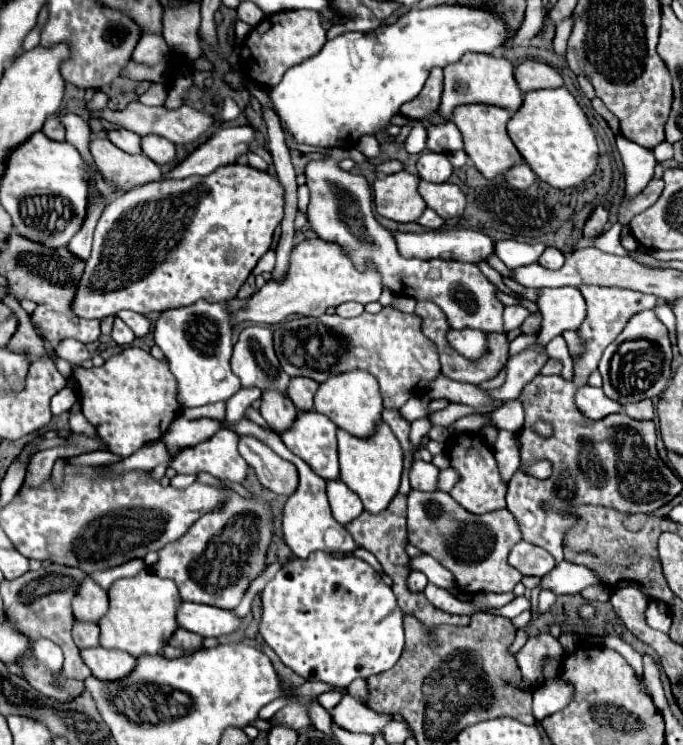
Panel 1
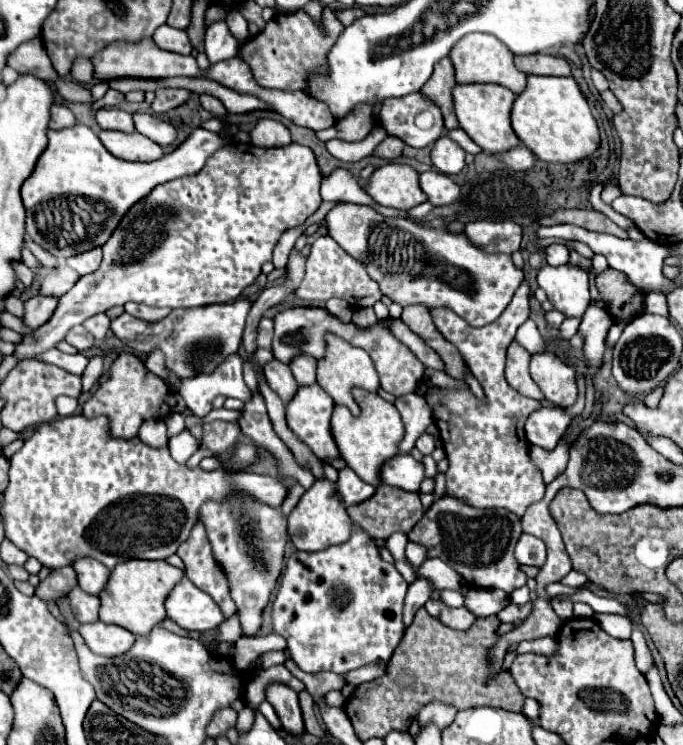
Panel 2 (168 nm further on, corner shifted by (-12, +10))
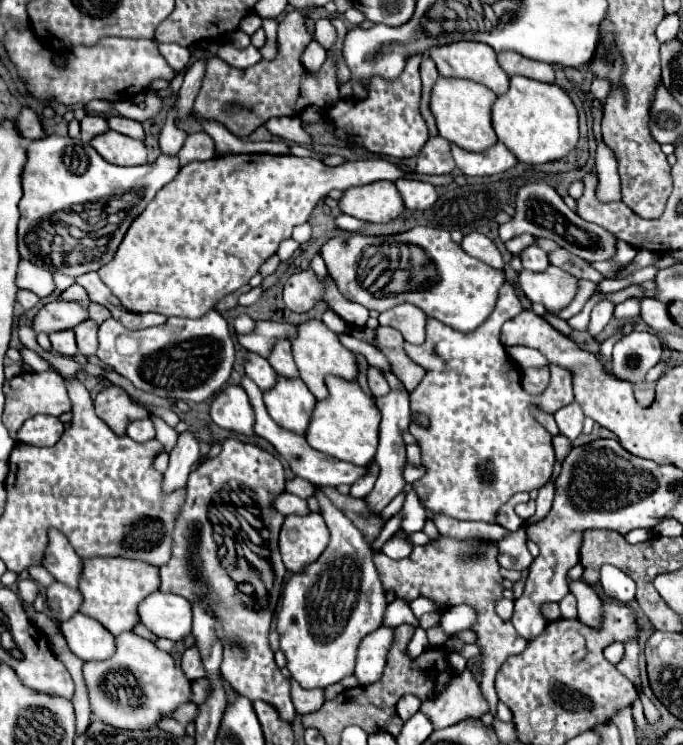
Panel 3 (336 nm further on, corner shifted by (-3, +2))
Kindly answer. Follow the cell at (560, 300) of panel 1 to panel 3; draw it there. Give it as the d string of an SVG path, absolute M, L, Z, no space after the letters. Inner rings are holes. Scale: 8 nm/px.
M553 265L539 273L521 269L519 285L533 303L543 303L551 311L567 307L579 289L579 281L573 275L567 275L563 269Z

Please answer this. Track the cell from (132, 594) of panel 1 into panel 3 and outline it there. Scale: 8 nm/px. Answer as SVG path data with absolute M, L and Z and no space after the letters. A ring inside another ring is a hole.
M95 557L83 559L83 573L79 579L79 591L83 595L81 613L97 619L111 635L131 631L137 619L137 605L147 595L159 589L159 569L147 565L145 561L131 561L127 557Z

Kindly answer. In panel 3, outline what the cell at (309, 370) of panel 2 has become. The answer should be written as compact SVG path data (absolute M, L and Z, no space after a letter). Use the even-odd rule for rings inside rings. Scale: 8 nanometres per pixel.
M279 339L277 345L273 345L271 349L271 355L267 359L273 369L283 375L283 377L299 377L297 373L297 367L295 367L295 361L293 361L293 355L291 355L291 343L289 339Z

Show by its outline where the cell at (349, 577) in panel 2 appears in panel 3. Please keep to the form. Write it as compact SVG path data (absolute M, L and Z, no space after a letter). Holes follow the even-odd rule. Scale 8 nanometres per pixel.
M315 487L315 497L323 507L331 541L315 563L303 573L291 575L277 611L277 629L281 633L281 649L287 657L287 669L303 689L329 687L351 675L361 639L379 629L387 607L387 593L371 561L373 551L369 543L319 487Z

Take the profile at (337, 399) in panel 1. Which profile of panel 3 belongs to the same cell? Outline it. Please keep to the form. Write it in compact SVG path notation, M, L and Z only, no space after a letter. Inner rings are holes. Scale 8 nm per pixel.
M309 319L301 325L297 325L297 335L289 339L293 347L293 359L299 369L299 377L303 383L309 387L309 391L321 401L327 397L327 387L325 387L325 375L337 375L341 379L353 381L357 377L357 365L355 365L355 355L341 345L337 333L325 327L323 321Z

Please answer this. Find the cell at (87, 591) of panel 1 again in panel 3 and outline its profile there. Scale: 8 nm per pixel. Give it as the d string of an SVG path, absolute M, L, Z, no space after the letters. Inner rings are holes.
M51 529L47 537L49 537L49 545L41 561L43 567L55 577L55 581L77 589L79 575L83 569L81 557L75 553L75 549L71 549L67 537L63 537L63 533L59 533L57 529Z

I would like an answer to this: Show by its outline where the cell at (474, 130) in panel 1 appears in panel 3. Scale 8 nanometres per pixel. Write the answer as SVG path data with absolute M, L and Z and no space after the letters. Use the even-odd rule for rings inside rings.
M439 77L431 91L431 113L435 117L439 135L449 143L455 143L467 151L483 151L497 143L491 125L491 107L497 95L481 83L469 79L447 79Z

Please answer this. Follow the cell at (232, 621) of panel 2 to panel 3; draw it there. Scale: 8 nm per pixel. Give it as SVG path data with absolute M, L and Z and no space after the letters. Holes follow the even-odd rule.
M197 645L183 651L183 655L181 655L181 665L179 665L179 667L183 669L183 675L185 675L189 681L195 681L195 679L205 677L205 669L203 669L203 665L201 665L201 657L199 657Z

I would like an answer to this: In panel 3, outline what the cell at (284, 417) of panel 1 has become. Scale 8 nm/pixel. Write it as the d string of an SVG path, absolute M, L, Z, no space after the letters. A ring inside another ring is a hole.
M247 353L245 355L245 375L253 379L261 391L267 391L275 385L275 369L269 365L265 357L259 357L257 353Z

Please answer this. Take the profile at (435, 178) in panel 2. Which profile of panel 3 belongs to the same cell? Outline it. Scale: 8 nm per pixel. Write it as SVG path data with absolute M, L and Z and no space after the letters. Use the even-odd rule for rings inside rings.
M399 179L397 191L403 199L403 205L407 209L429 209L437 201L435 187L425 181L411 181L411 179Z

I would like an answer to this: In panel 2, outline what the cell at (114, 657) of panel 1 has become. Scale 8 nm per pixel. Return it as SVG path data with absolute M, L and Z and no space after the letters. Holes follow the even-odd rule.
M102 621L80 625L80 635L84 637L86 645L92 653L104 655L104 657L120 657L132 649L136 637L116 625L104 625Z

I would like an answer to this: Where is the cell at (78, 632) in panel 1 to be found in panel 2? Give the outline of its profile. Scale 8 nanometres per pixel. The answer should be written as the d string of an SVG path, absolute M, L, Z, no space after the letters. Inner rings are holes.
M74 587L68 595L72 613L80 623L92 623L98 621L98 611L100 611L100 599L96 595L84 593L80 587Z

